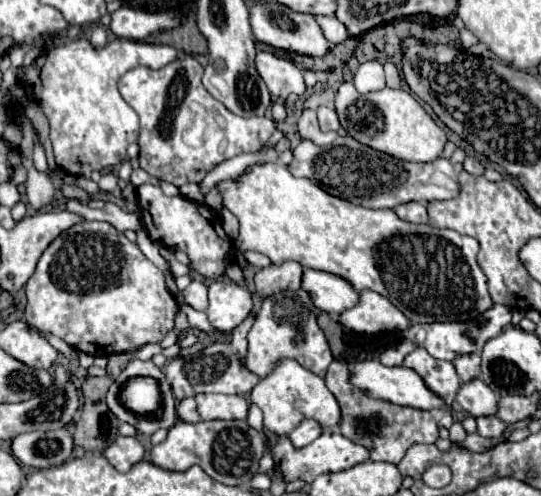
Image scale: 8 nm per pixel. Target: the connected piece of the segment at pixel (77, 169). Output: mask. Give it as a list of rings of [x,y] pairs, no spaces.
[[[77,37],[51,47],[49,53],[29,65],[25,71],[27,93],[49,117],[55,163],[69,175],[89,177],[91,171],[115,167],[125,161],[129,143],[135,143],[139,137],[139,117],[133,109],[125,107],[125,99],[119,97],[119,77],[131,67],[147,65],[159,69],[177,57],[177,49],[169,45],[113,39],[97,49],[87,37]]]

